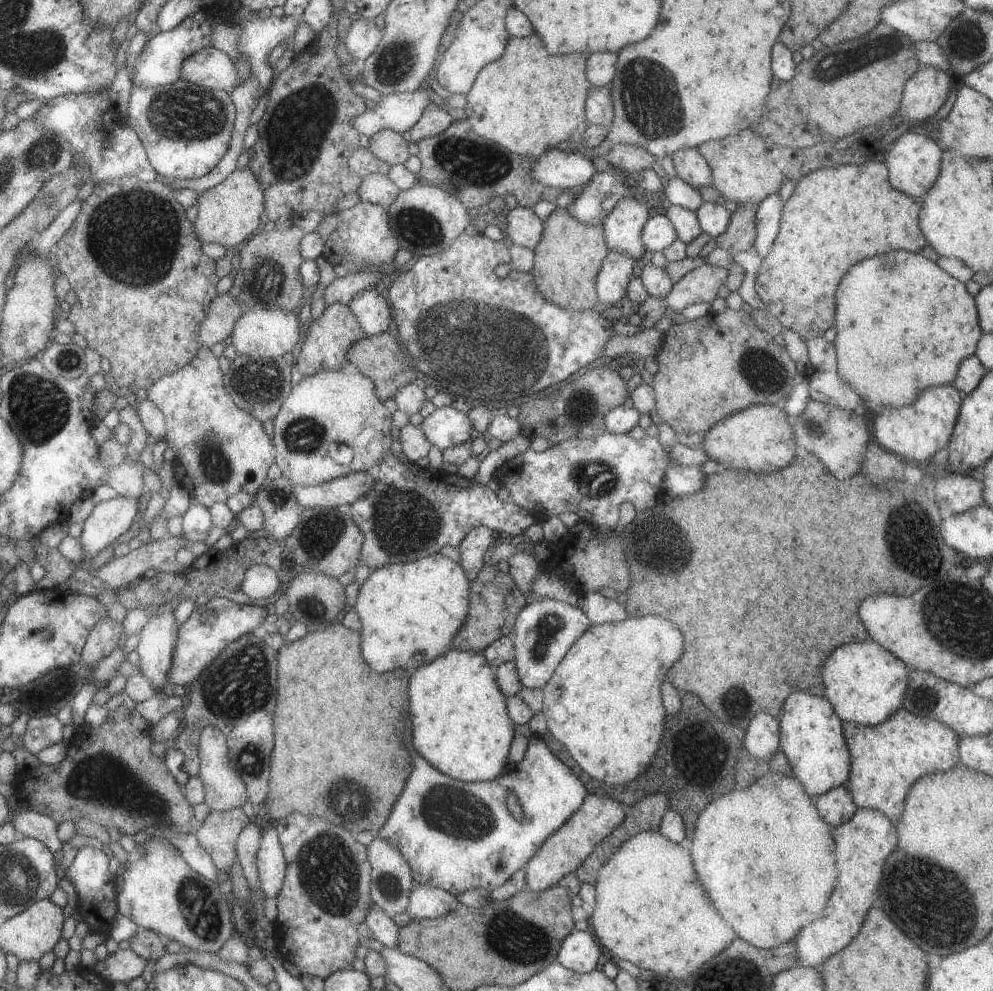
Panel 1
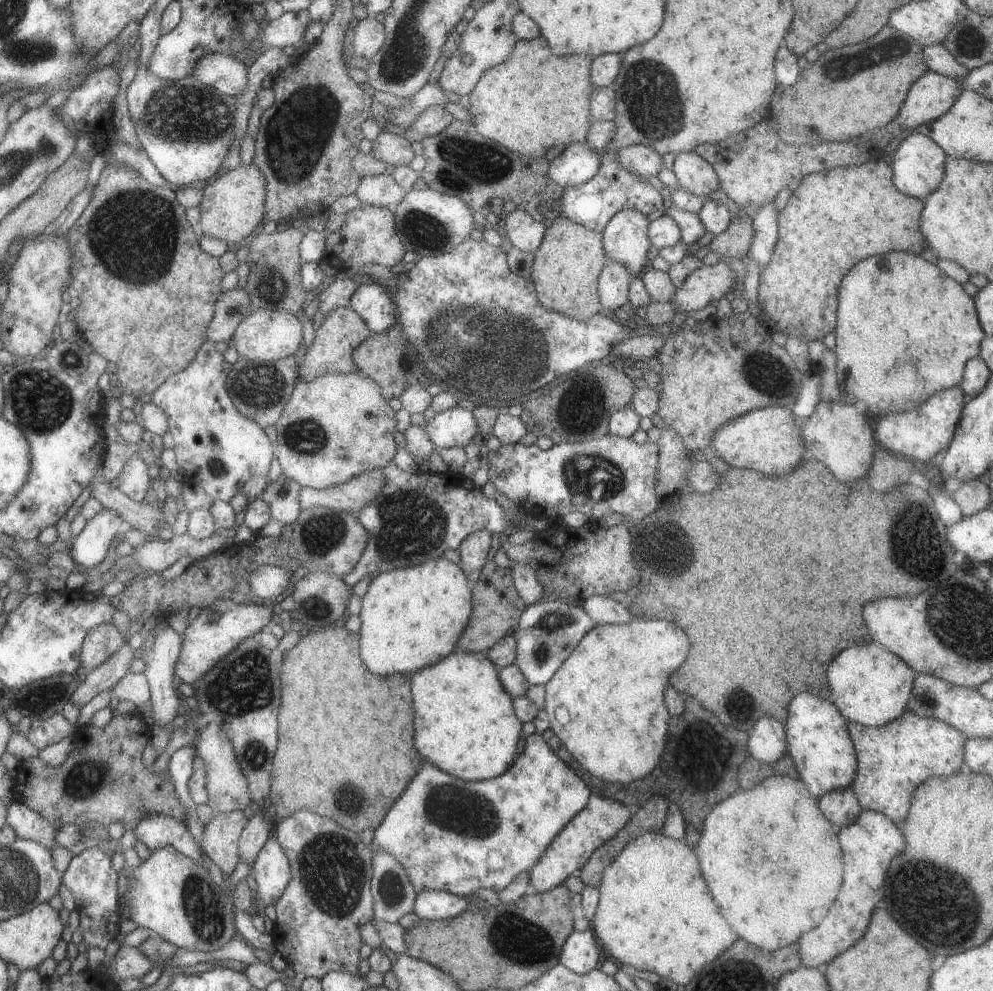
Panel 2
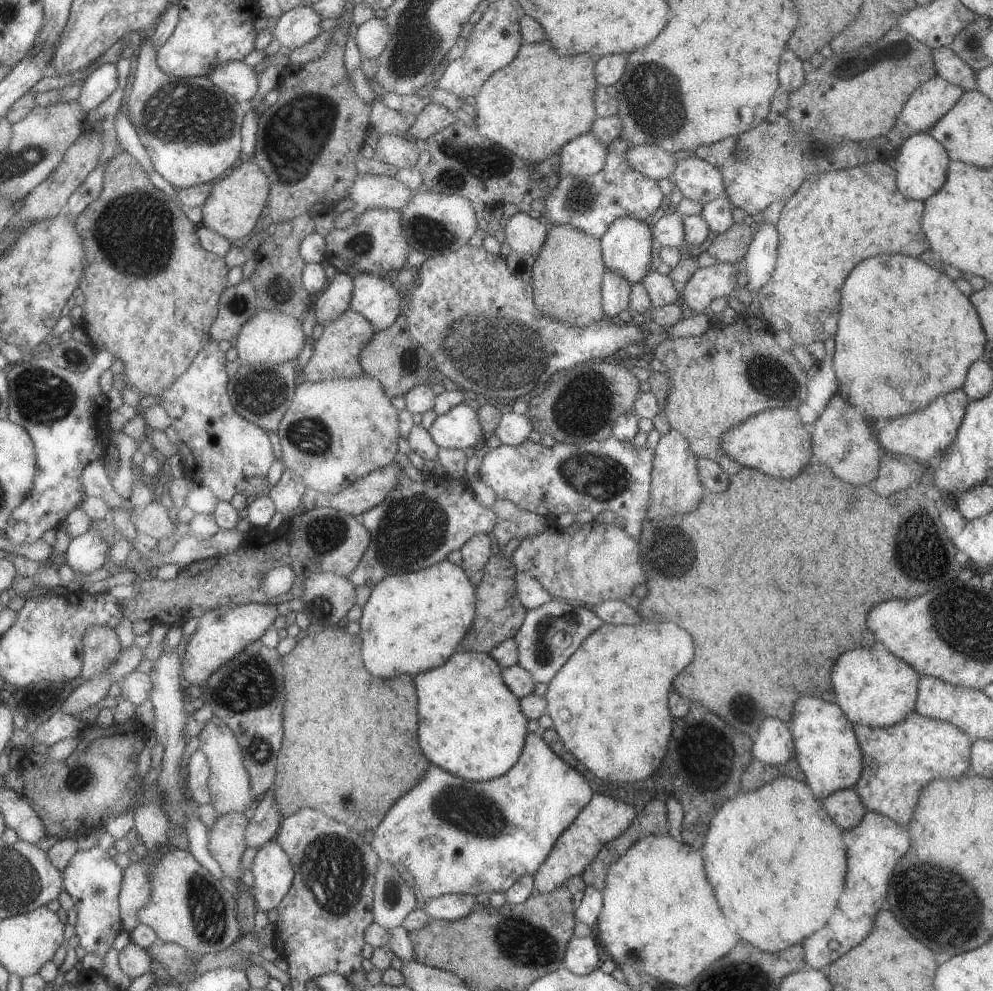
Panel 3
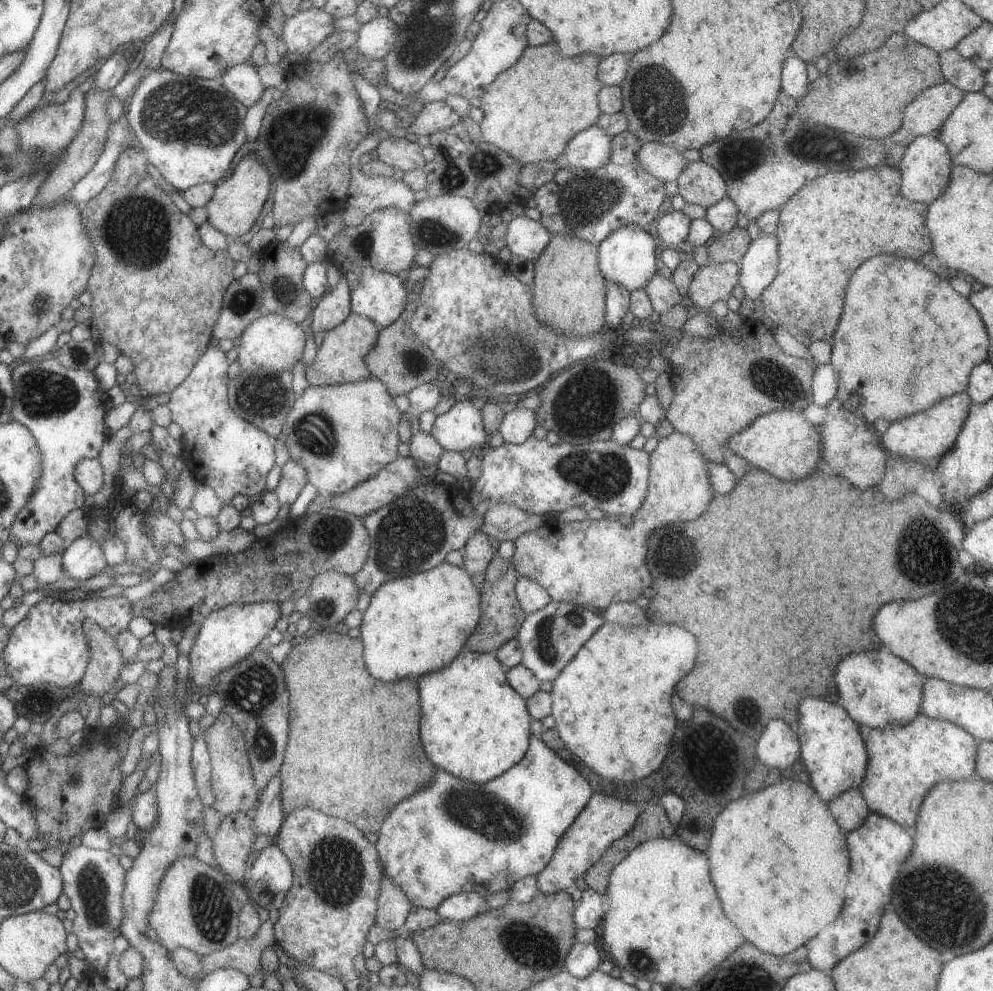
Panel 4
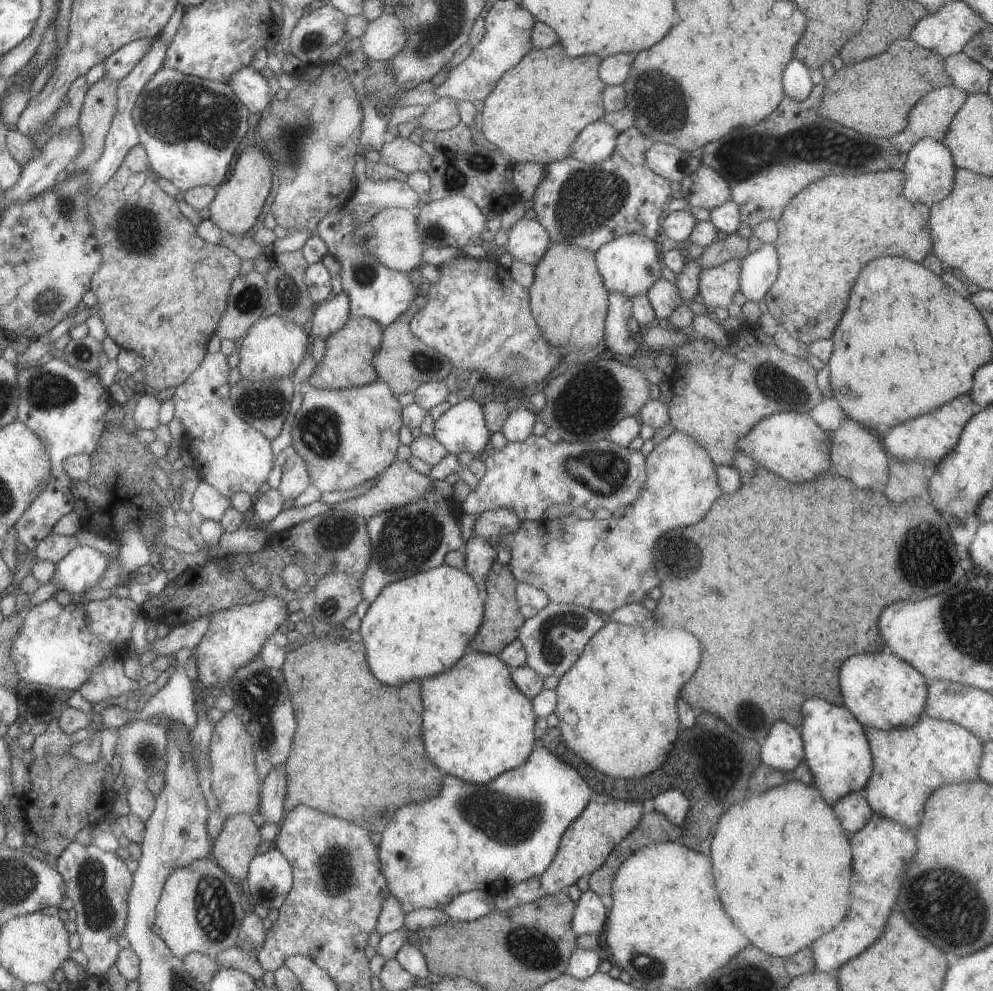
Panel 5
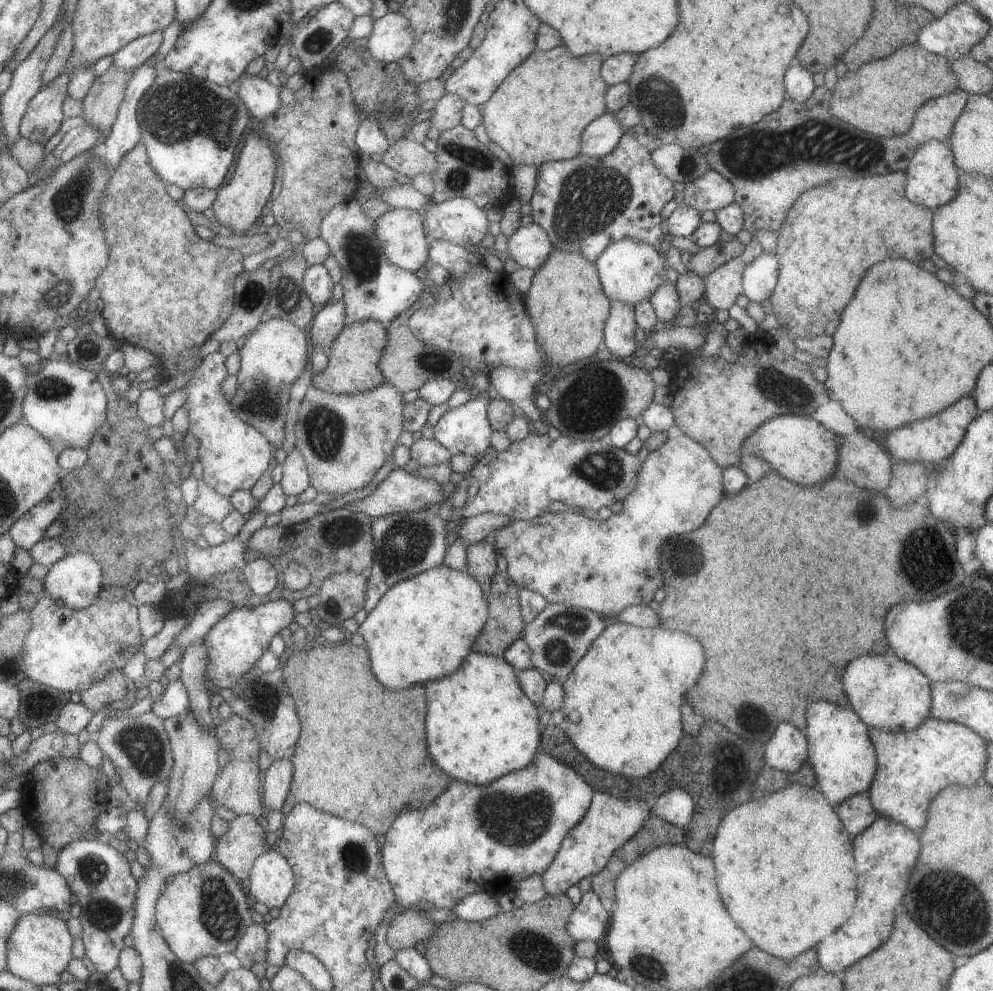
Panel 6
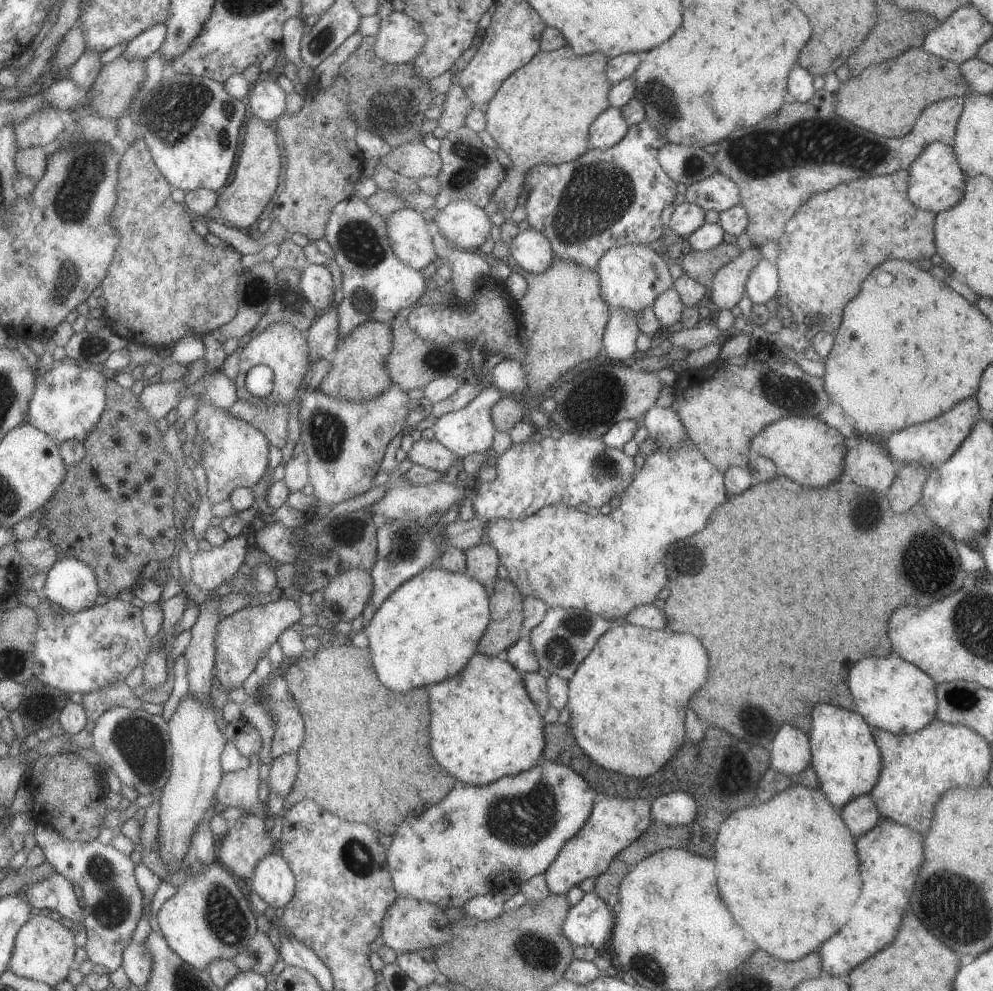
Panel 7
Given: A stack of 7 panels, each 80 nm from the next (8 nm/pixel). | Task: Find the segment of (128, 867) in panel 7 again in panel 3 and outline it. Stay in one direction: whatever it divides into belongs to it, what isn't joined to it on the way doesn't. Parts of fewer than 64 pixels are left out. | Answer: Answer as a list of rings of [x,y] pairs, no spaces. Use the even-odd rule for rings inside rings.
[[[95,846],[88,850],[77,849],[60,873],[62,888],[73,900],[78,945],[86,953],[103,958],[121,930],[118,892],[122,885],[122,869],[105,849]]]

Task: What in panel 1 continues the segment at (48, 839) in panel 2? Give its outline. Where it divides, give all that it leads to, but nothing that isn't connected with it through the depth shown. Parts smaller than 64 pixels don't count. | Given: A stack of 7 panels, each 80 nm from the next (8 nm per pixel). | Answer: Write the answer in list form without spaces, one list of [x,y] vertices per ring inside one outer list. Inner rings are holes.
[[[31,808],[15,809],[10,813],[9,822],[18,836],[42,842],[52,853],[64,848],[56,833],[56,822],[40,812]]]

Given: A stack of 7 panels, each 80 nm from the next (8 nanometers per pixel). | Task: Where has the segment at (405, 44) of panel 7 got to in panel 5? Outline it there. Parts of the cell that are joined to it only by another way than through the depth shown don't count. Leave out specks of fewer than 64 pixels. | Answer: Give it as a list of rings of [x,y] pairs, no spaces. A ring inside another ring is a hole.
[[[382,13],[367,23],[360,38],[363,52],[374,61],[390,61],[403,48],[406,33],[400,18]]]

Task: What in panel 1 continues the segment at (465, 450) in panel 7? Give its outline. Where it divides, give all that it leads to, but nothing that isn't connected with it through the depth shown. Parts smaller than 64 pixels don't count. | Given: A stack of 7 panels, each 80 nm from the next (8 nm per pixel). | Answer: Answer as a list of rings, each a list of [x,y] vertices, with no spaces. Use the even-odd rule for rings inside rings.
[[[450,406],[434,409],[418,427],[425,438],[440,450],[469,443],[475,435],[468,414]]]

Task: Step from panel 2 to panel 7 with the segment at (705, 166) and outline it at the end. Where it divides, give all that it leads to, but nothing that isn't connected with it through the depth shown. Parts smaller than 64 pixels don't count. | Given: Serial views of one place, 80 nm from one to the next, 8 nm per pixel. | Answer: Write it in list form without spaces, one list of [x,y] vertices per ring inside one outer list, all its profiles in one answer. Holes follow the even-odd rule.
[[[715,172],[690,184],[681,199],[700,206],[704,211],[720,213],[740,204],[740,190],[730,178]]]

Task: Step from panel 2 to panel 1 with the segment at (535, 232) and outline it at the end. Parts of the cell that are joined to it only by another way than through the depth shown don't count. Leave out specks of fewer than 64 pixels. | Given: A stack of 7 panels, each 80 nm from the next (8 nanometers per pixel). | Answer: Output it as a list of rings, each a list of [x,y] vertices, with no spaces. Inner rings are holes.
[[[515,207],[506,215],[506,233],[513,245],[534,250],[542,235],[543,222],[531,211],[523,207]]]

